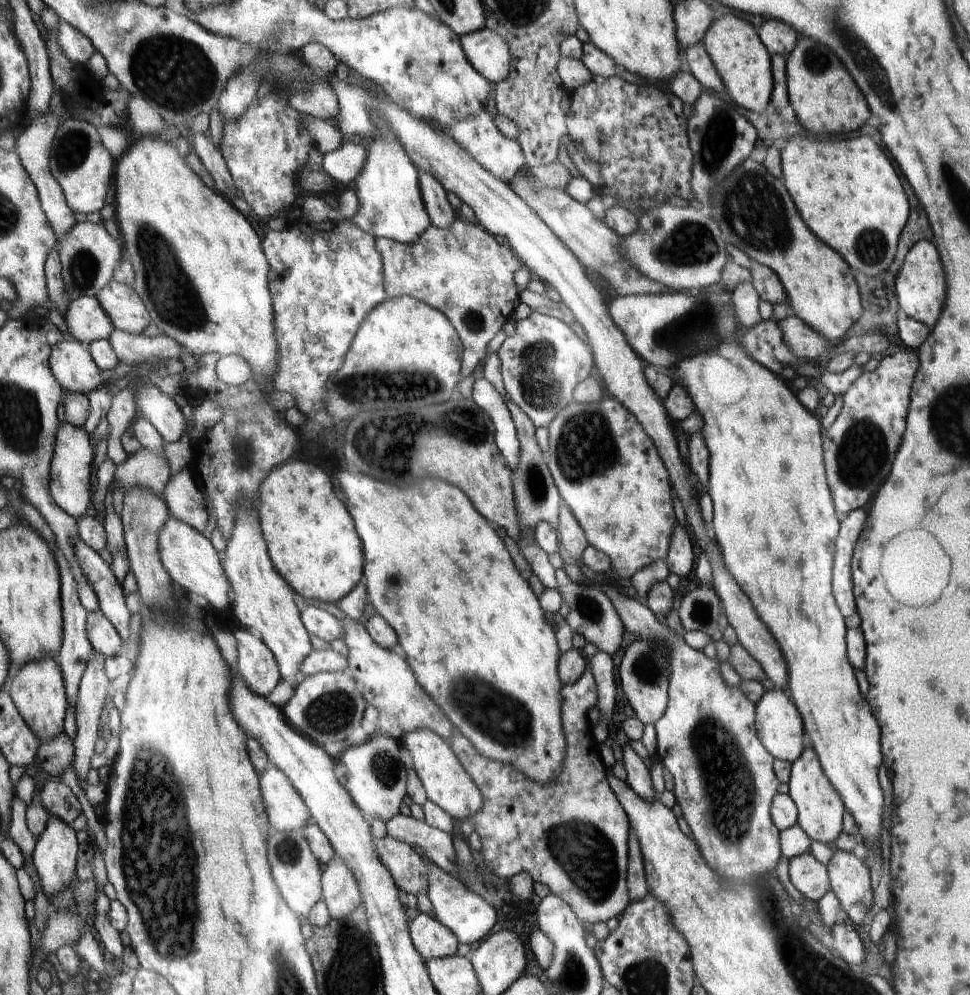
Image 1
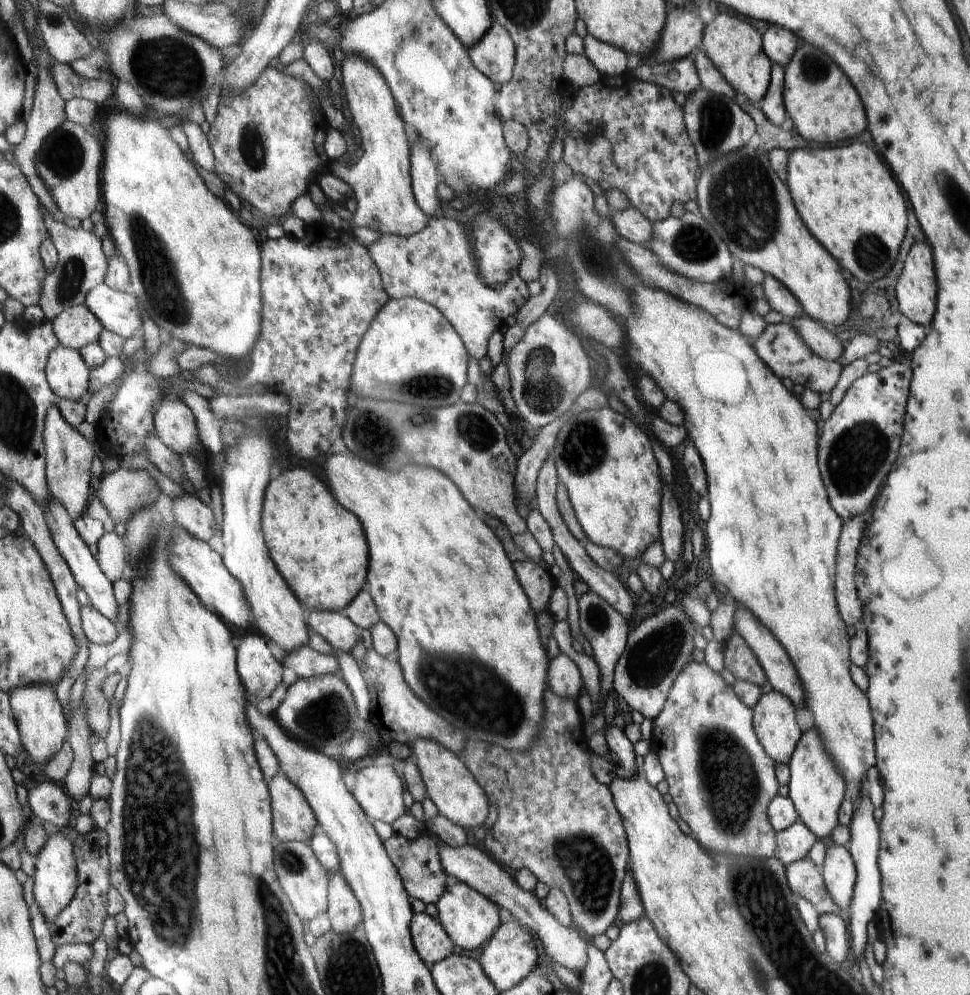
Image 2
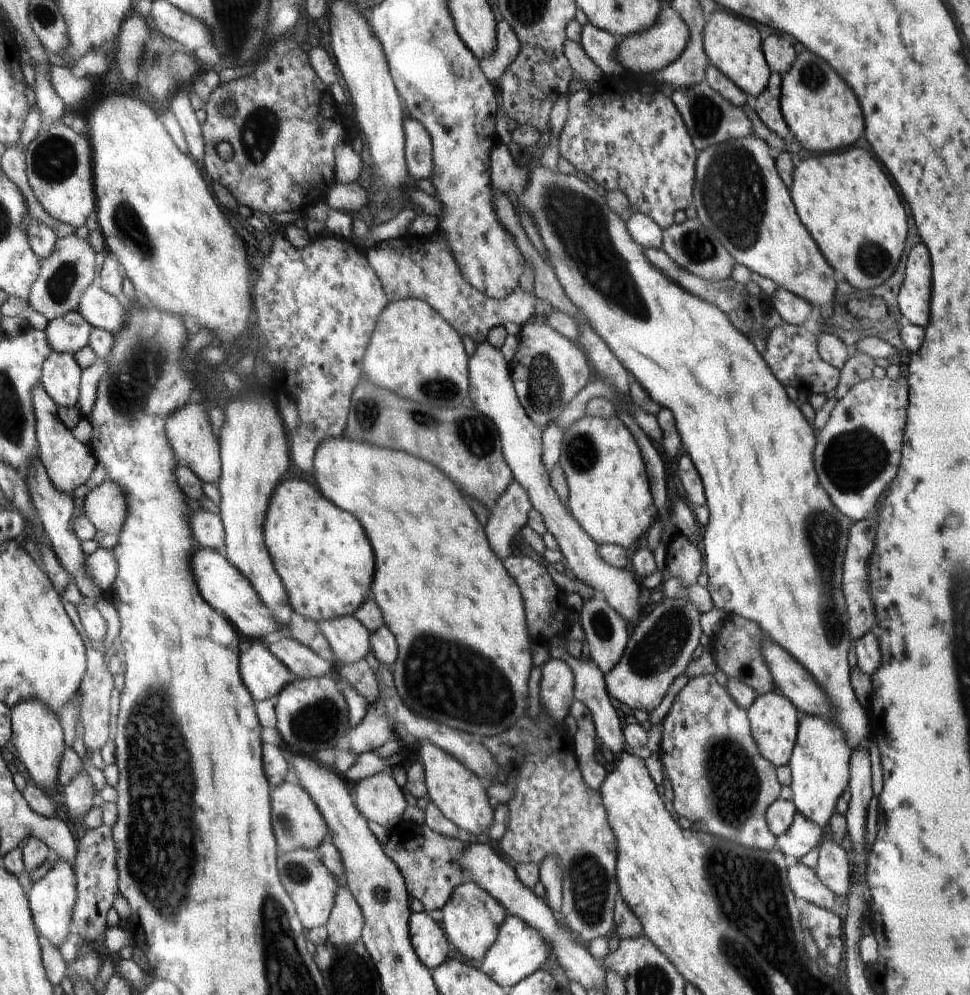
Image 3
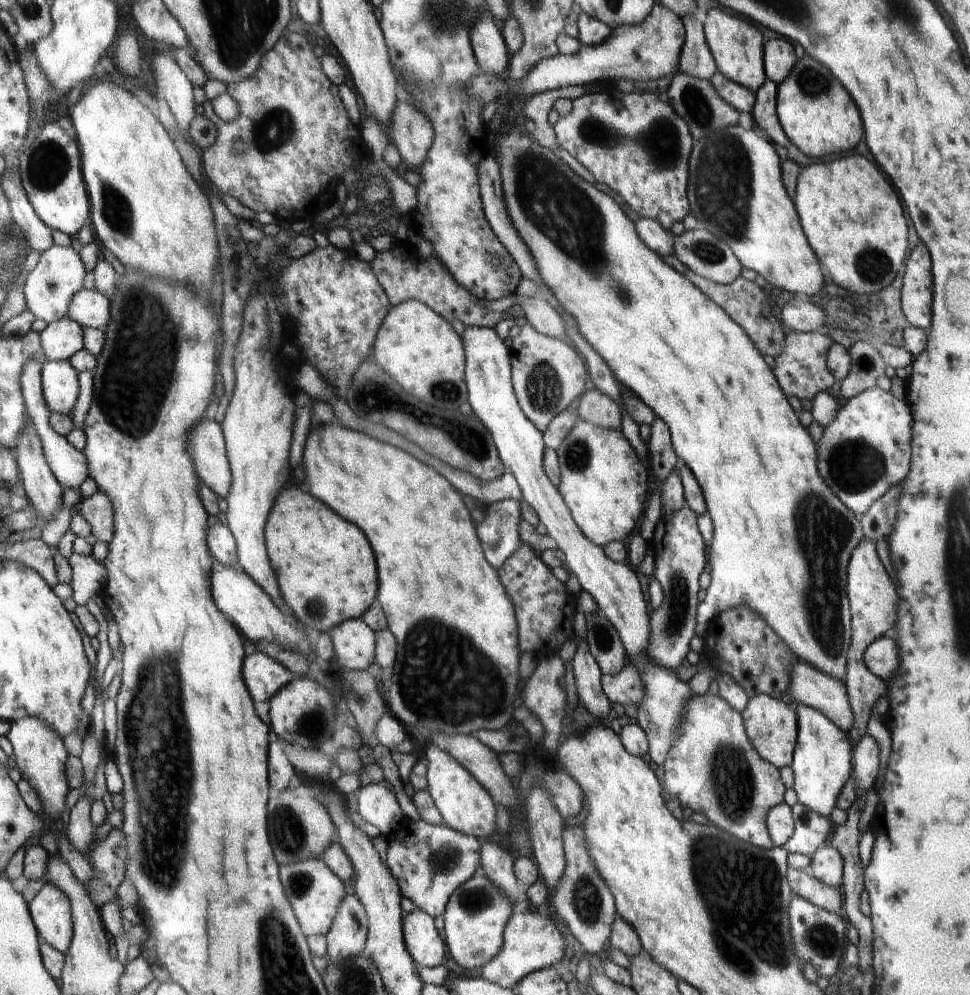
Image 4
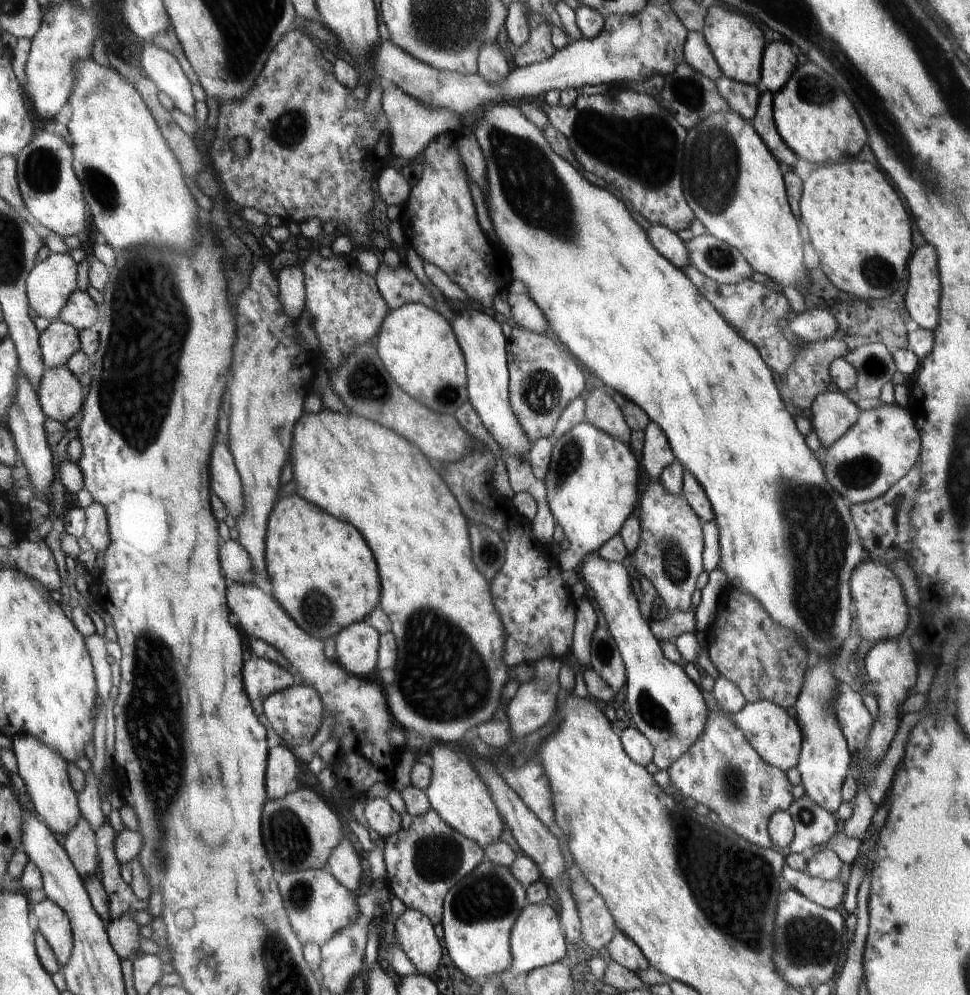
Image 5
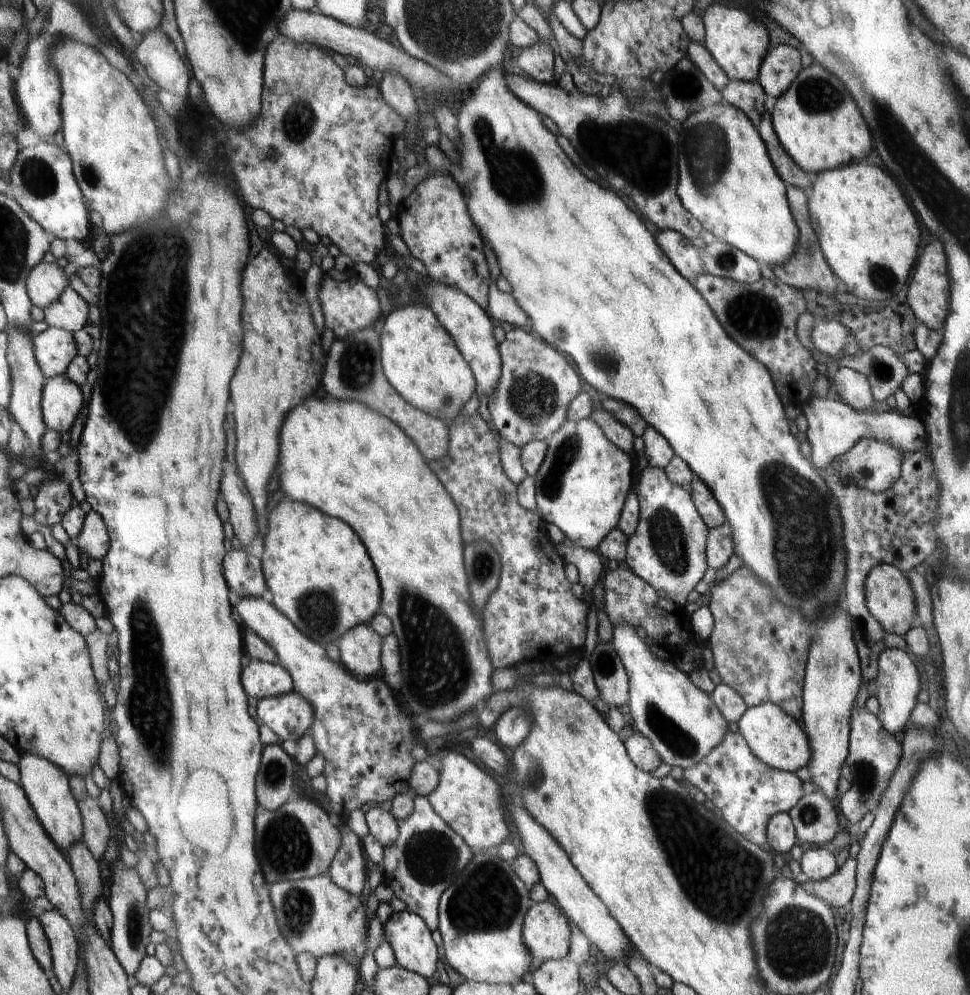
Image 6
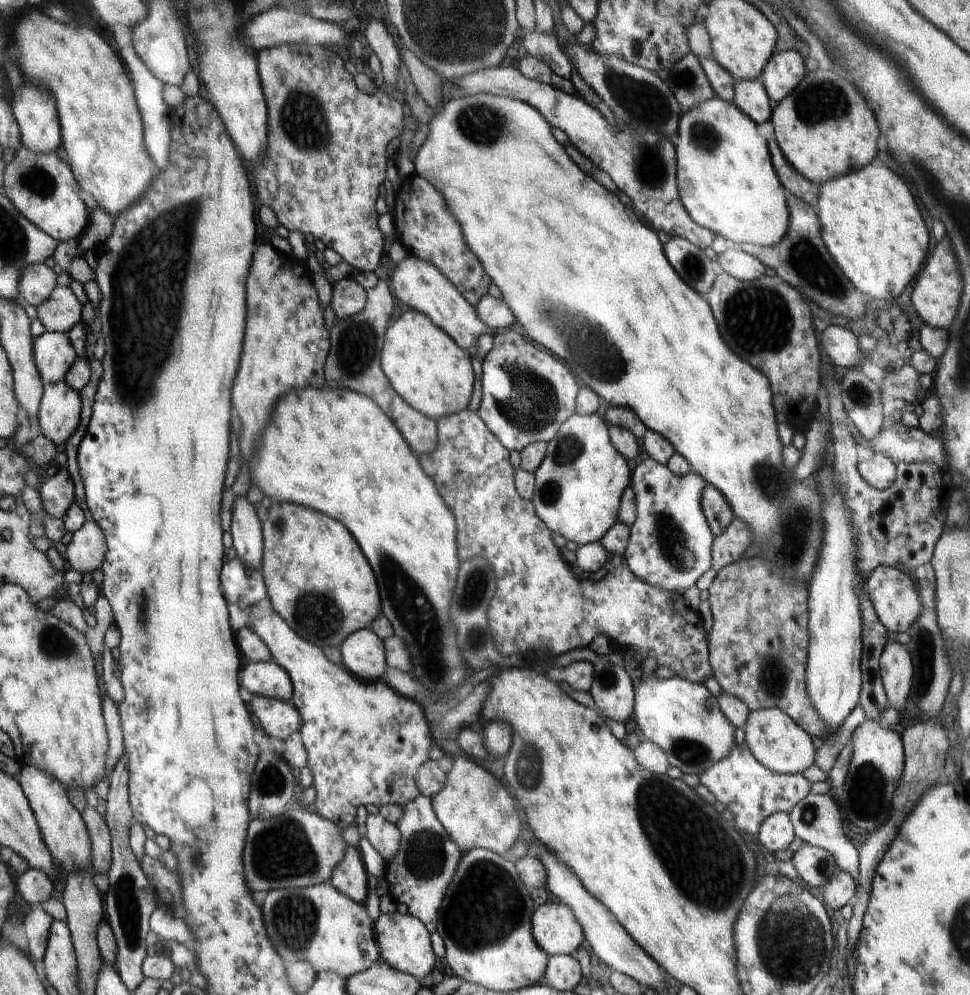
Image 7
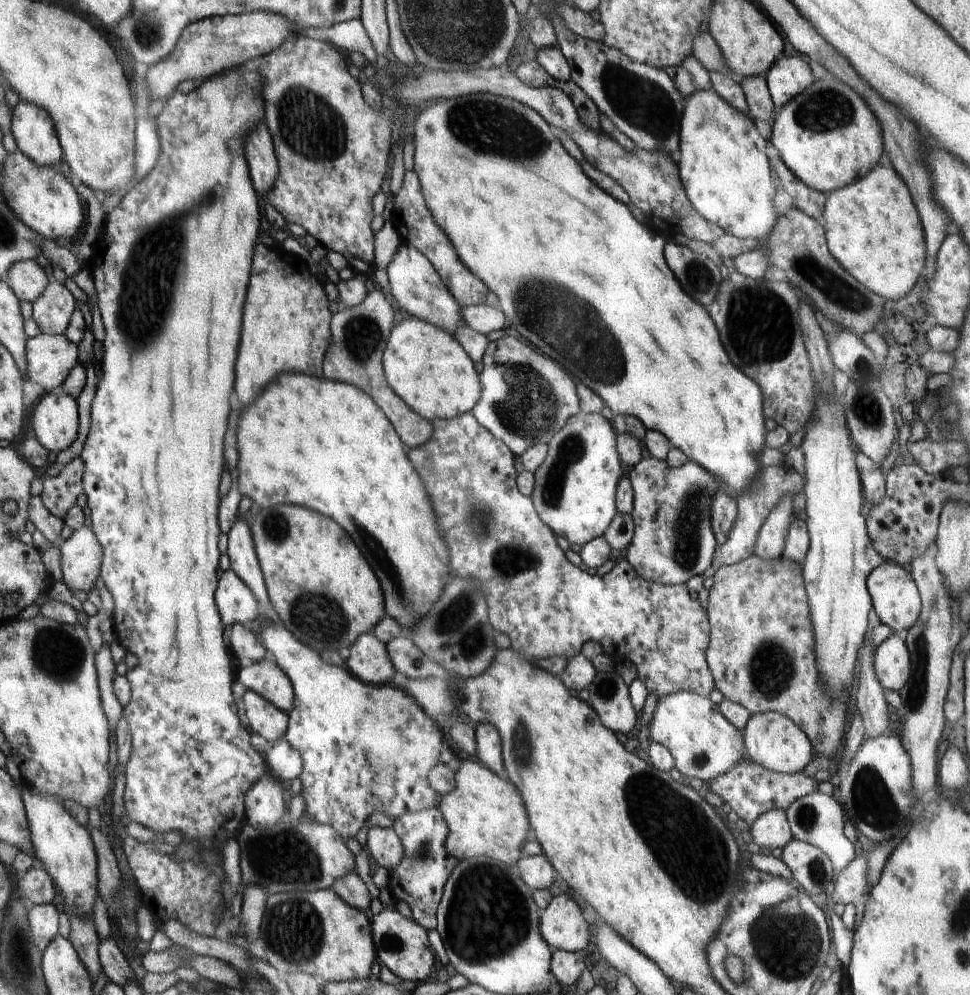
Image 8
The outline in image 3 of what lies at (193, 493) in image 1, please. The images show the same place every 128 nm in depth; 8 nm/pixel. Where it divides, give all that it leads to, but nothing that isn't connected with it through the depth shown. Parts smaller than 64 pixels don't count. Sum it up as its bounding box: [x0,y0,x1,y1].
[192,512,227,550]

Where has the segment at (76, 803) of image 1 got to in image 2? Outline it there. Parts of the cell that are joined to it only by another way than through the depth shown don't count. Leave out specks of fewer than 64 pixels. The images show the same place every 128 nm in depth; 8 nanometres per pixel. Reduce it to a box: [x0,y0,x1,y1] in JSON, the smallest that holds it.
[28,780,72,831]

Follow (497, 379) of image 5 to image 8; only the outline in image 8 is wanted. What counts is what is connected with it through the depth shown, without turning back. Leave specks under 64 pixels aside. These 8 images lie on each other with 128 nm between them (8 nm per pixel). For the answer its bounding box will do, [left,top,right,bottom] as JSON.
[387,240,465,335]

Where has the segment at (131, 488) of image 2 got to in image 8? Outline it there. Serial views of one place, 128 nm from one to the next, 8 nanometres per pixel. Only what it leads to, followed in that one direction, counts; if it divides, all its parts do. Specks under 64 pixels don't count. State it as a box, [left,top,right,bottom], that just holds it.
[61,527,104,593]

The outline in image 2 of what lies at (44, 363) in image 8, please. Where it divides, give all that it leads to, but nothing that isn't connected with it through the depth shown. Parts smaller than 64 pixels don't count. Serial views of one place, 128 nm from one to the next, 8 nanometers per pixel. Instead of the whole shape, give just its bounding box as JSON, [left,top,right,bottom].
[53,305,105,350]

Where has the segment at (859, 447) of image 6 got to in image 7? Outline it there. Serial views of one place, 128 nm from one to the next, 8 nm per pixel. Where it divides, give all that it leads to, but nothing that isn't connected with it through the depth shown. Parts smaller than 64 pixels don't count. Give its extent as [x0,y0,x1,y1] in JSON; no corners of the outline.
[857,452,897,490]

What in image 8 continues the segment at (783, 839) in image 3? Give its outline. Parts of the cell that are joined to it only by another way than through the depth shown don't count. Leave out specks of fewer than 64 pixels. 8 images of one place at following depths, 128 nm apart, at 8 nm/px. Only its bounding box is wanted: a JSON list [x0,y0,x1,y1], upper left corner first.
[786,791,856,872]

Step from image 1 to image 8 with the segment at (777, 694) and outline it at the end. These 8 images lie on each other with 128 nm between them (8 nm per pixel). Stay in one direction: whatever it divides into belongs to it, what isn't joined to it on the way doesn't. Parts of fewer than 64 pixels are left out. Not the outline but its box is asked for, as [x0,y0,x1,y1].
[745,711,814,773]

